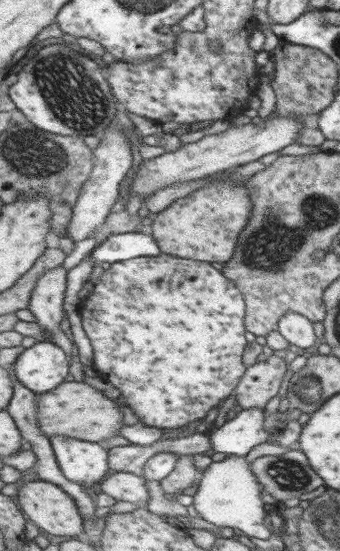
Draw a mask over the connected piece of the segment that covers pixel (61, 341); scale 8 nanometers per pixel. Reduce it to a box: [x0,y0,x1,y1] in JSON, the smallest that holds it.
[29,265,74,356]

